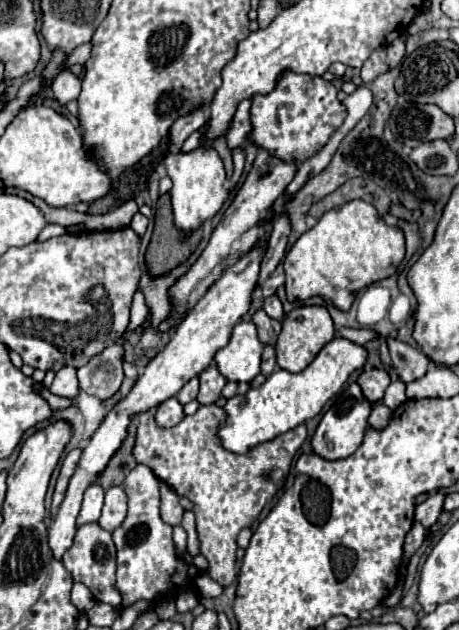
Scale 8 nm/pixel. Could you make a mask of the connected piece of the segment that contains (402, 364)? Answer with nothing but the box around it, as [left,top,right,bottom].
[388,338,430,384]

